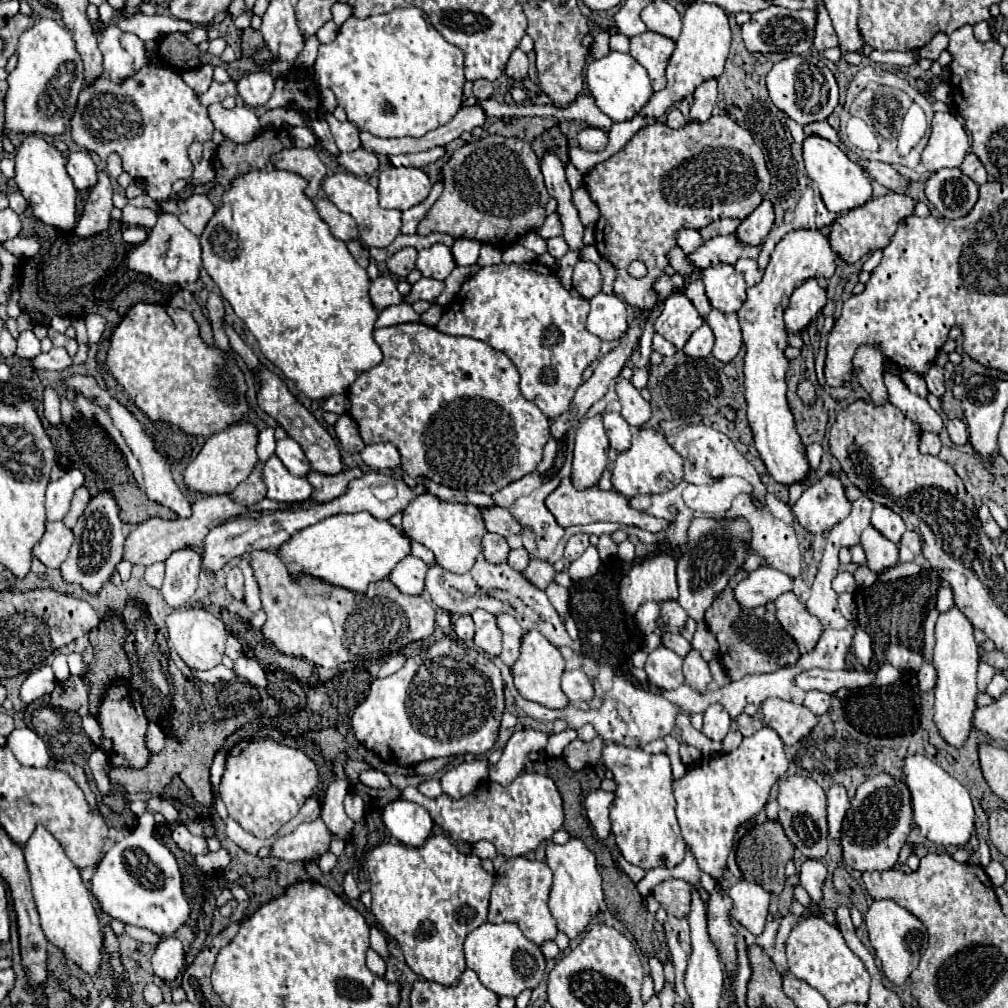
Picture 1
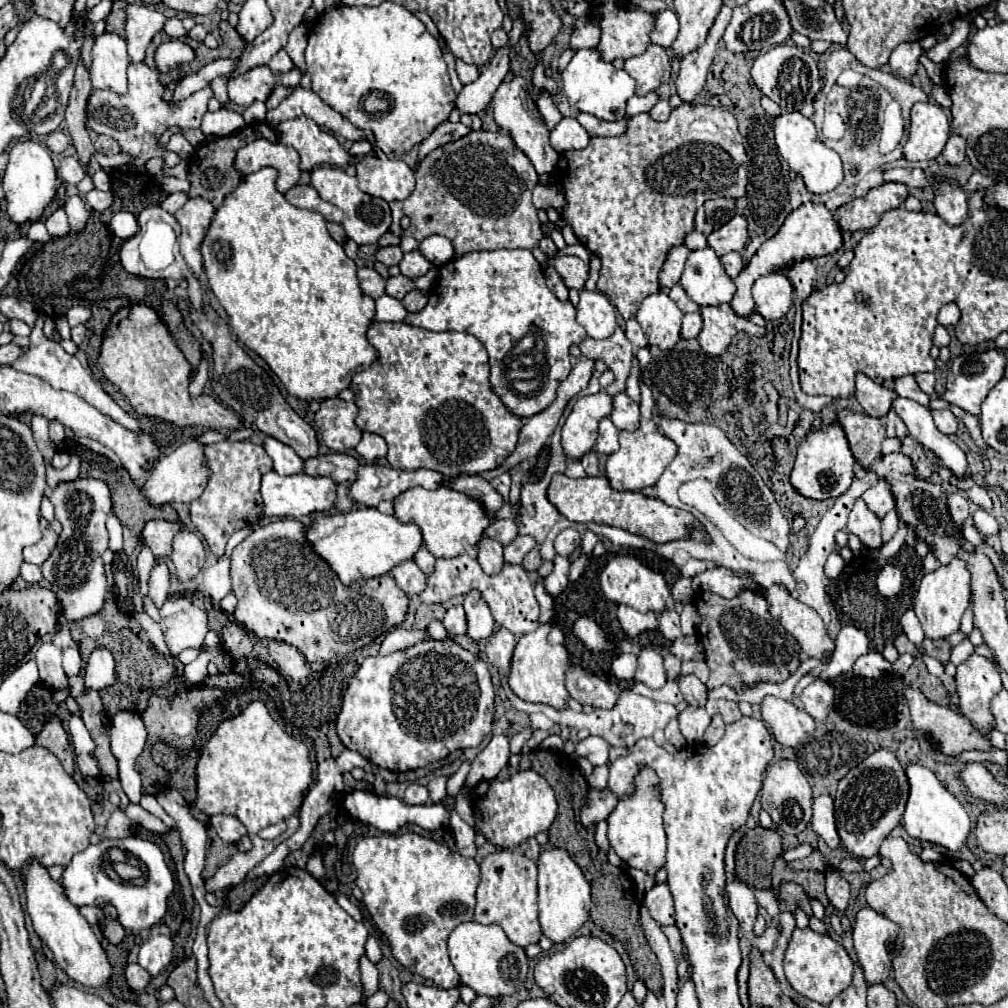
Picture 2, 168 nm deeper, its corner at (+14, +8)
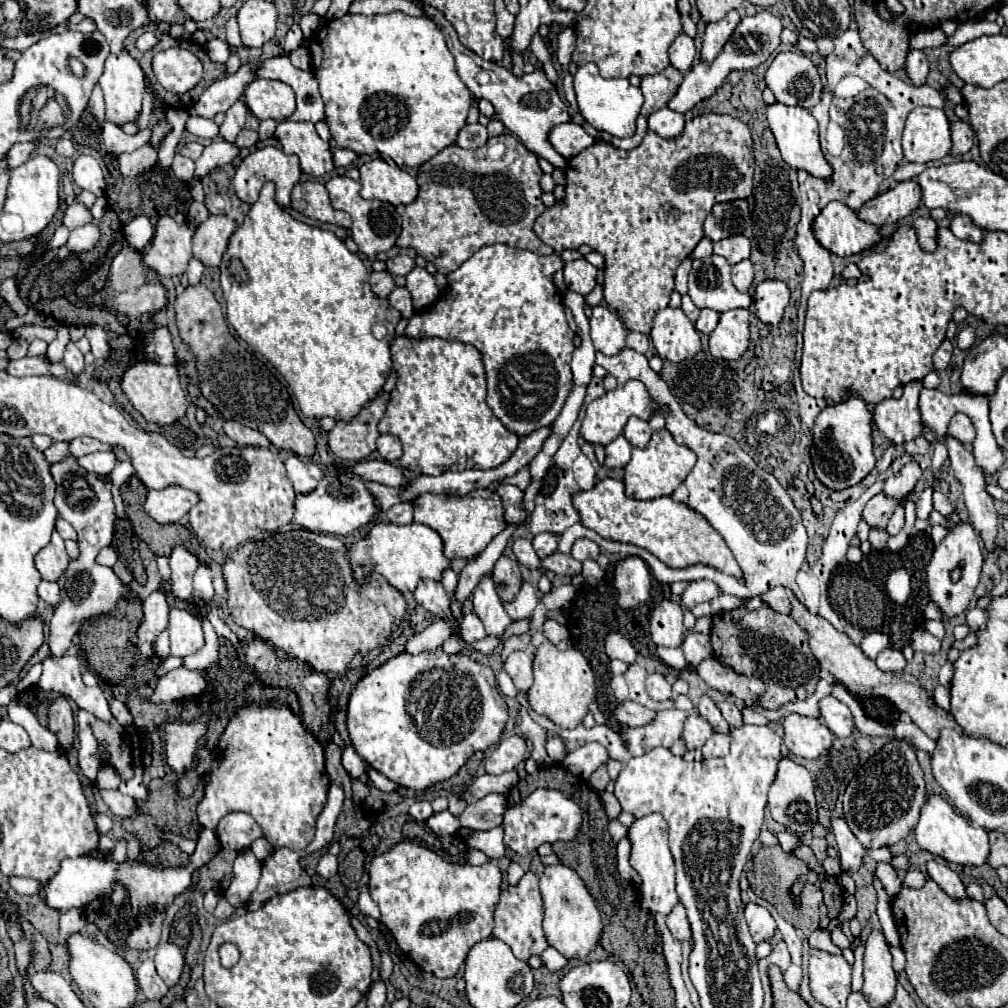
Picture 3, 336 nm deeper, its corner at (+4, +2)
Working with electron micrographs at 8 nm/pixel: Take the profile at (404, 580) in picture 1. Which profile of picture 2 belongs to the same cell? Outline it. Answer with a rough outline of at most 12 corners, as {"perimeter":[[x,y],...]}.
{"perimeter":[[412,560],[394,568],[396,584],[408,596],[424,592],[426,576]]}

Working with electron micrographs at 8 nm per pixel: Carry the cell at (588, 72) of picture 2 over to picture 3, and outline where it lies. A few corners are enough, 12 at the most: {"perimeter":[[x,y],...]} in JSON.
{"perimeter":[[578,68],[574,90],[588,124],[626,138],[644,96],[628,78]]}

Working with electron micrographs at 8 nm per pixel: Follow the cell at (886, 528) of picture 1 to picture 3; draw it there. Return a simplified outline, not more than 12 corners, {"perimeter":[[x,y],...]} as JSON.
{"perimeter":[[908,462],[882,492],[900,500],[914,490],[922,470]]}

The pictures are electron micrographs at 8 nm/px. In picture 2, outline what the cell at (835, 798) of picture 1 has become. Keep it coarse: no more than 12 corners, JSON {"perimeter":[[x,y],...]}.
{"perimeter":[[814,798],[812,828],[836,850],[842,846],[836,832],[834,802]]}

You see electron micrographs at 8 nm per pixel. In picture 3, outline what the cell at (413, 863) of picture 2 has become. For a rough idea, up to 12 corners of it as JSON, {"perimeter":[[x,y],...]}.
{"perimeter":[[414,840],[368,888],[414,966],[454,978],[492,934],[502,872]]}

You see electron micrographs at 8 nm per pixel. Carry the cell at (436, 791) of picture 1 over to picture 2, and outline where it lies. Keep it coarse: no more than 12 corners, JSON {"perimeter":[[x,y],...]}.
{"perimeter":[[410,784],[404,794],[406,804],[426,804],[428,790]]}

